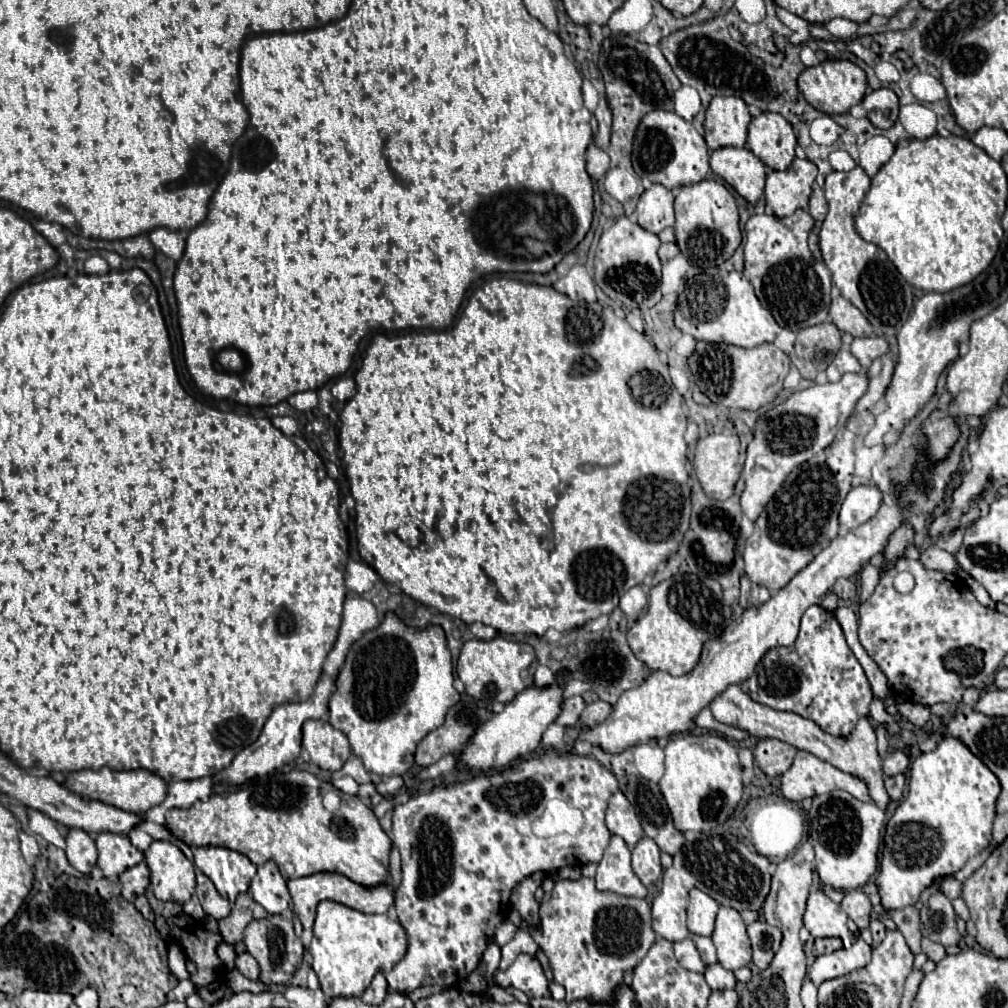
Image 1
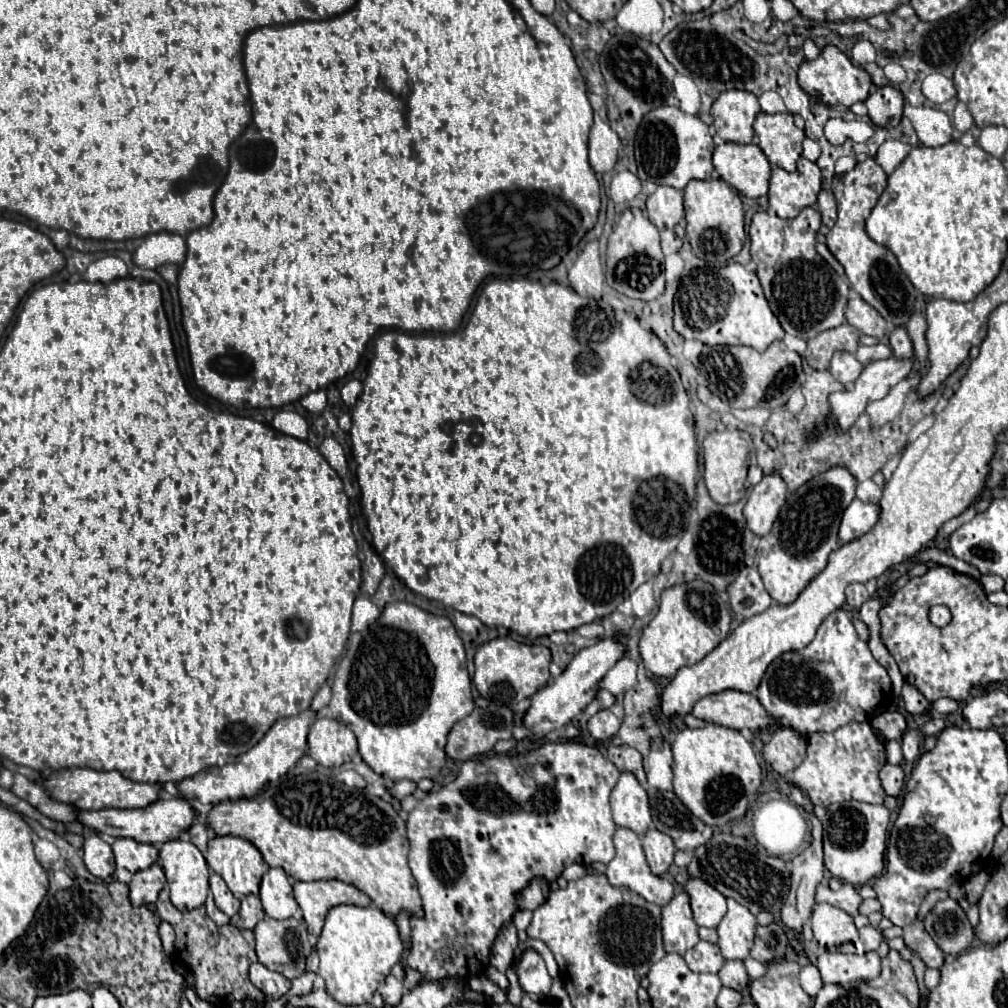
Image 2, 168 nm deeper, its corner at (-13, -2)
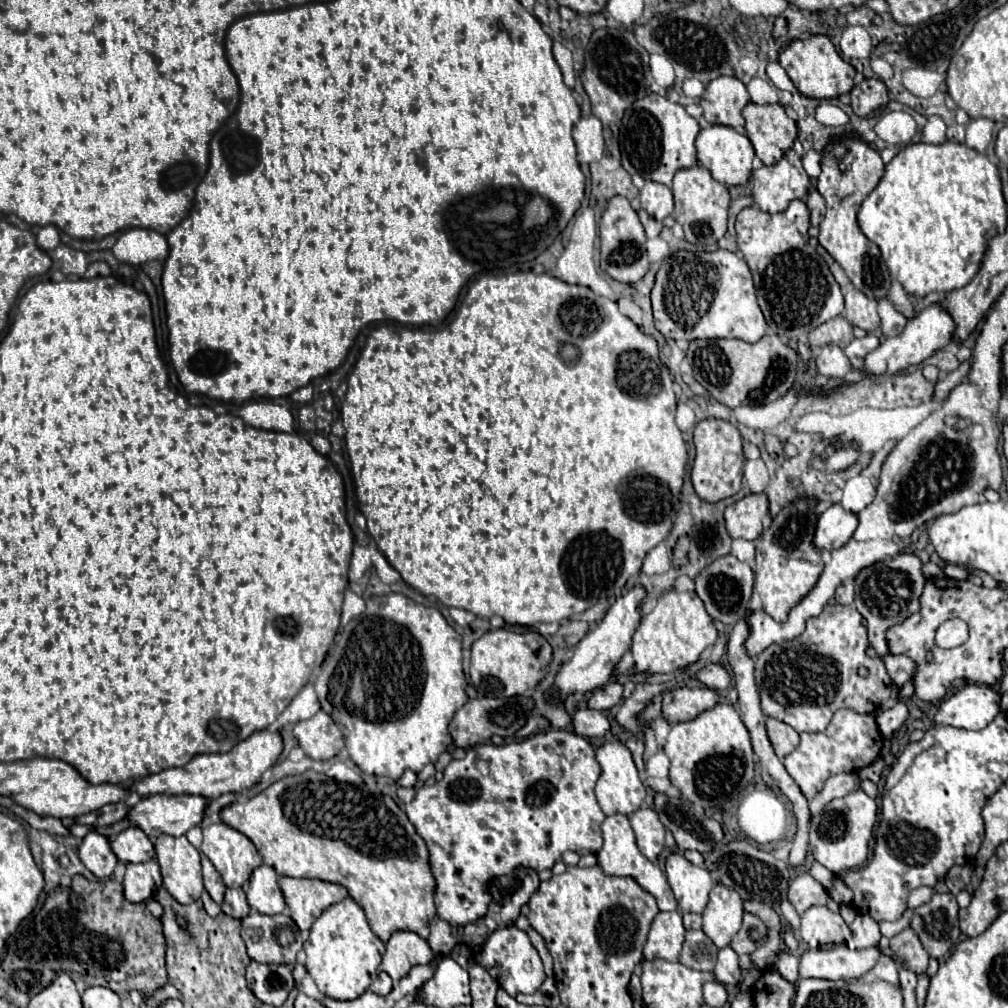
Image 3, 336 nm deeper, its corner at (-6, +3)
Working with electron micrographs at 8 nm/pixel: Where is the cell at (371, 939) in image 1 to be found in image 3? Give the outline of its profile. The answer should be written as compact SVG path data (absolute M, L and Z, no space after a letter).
M346 897L330 905L312 925L310 937L304 941L306 951L306 969L316 981L322 995L350 1001L360 997L372 983L372 975L380 965L380 959L386 951L386 945L370 929L364 909L352 899Z

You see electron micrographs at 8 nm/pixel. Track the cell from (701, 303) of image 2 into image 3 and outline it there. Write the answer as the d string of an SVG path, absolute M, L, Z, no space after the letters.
M730 251L708 253L704 261L708 261L708 265L716 265L716 273L720 273L720 281L716 281L716 297L712 297L712 305L708 305L708 313L704 313L704 317L700 317L696 325L680 325L680 321L672 321L672 317L668 317L668 309L664 309L664 305L656 305L656 317L654 317L656 329L664 337L686 339L686 341L726 337L726 339L742 339L746 343L756 343L758 339L762 339L766 335L768 325L762 315L762 309L758 307L752 273L746 261Z

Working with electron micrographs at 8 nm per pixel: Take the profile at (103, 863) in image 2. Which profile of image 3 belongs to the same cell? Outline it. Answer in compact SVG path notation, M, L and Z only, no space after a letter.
M90 831L82 839L82 843L78 847L78 857L98 879L108 879L118 863L118 859L114 857L114 853L110 849L108 839L96 831Z

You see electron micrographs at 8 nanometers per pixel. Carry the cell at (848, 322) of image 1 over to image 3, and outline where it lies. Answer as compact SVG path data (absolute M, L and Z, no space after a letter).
M850 289L846 291L846 311L844 317L850 325L856 325L868 333L876 331L880 327L878 317L878 303L874 299L868 299L862 291Z

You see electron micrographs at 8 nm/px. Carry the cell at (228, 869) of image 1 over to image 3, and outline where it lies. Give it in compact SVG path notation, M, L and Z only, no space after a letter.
M226 823L204 827L200 851L212 861L226 887L242 887L250 879L252 871L262 865L262 857L254 843Z

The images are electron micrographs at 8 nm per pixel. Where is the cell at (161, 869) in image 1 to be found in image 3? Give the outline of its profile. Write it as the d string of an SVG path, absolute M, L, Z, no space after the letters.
M172 835L158 837L154 849L168 893L182 905L200 899L204 885L198 849L192 847L186 837Z

